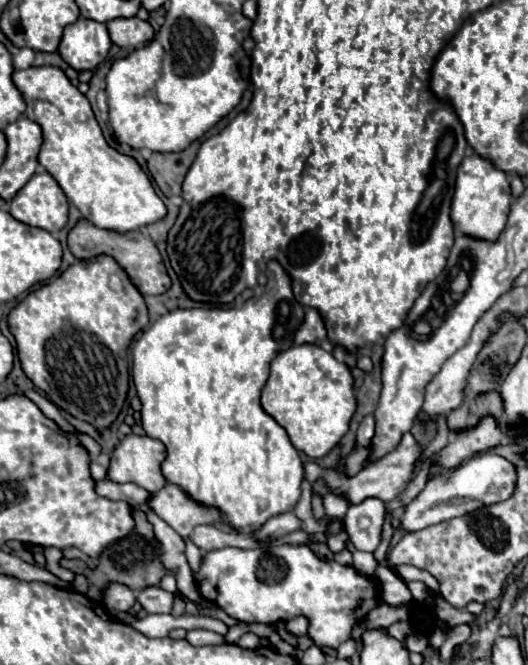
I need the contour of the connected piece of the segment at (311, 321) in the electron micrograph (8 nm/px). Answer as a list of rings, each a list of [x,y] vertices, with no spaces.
[[[310,308],[310,310],[306,310],[304,322],[296,330],[294,344],[316,344],[316,346],[320,346],[324,342],[326,342],[326,334],[324,334],[322,316],[318,314],[318,310]]]

